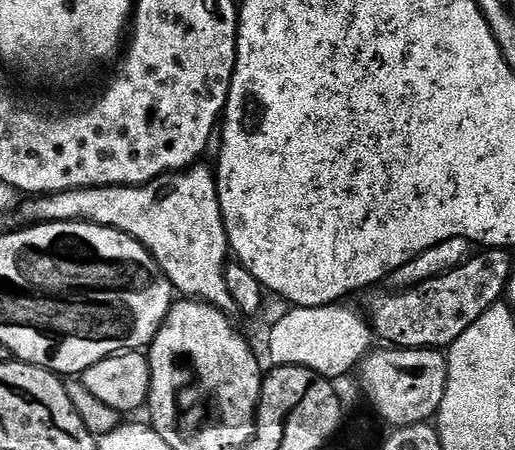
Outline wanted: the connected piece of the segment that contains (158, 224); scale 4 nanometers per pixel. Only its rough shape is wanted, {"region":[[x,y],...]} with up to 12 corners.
{"region":[[204,162],[148,184],[25,201],[29,225],[83,220],[137,240],[181,297],[236,312]]}

